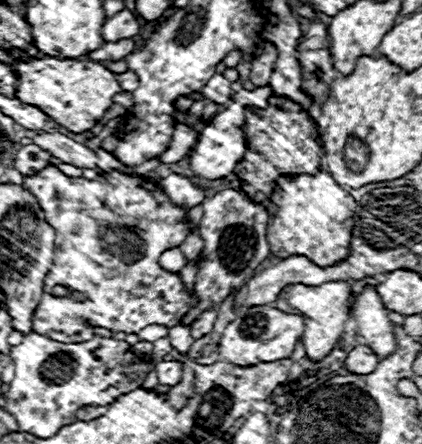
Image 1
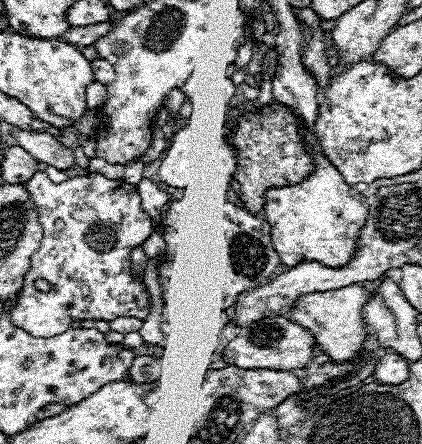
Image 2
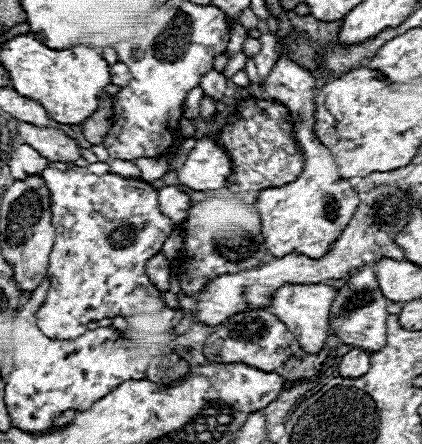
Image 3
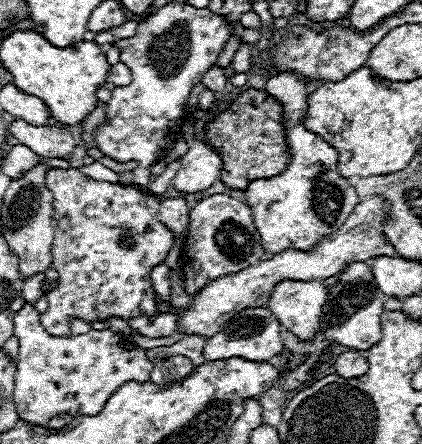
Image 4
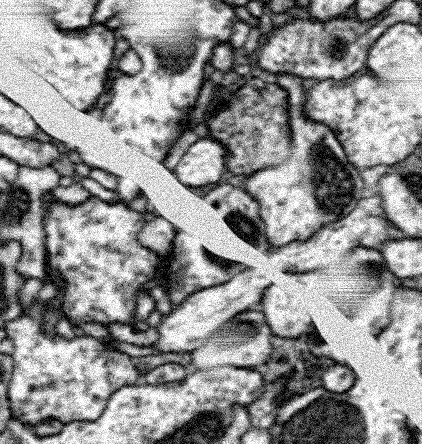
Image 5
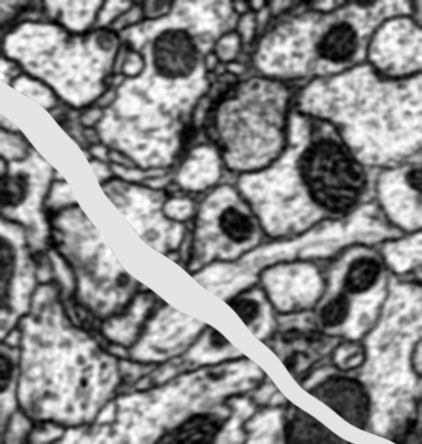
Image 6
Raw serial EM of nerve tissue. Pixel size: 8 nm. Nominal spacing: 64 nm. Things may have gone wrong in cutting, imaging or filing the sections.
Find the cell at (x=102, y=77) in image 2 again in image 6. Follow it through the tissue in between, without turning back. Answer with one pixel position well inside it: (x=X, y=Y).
(x=133, y=65)

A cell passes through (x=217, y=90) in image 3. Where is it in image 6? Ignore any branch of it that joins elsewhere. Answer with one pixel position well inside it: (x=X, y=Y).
(x=227, y=48)

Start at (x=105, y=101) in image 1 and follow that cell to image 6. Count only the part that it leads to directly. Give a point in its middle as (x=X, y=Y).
(x=76, y=65)

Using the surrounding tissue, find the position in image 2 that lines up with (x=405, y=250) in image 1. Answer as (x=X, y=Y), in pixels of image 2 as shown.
(x=421, y=245)

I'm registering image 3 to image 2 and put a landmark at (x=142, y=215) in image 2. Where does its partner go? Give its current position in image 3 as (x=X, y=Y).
(x=163, y=211)

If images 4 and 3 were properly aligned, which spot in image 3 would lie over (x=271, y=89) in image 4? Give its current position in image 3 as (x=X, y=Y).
(x=271, y=90)

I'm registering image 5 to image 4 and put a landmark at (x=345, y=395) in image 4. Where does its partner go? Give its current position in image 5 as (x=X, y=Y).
(x=335, y=407)

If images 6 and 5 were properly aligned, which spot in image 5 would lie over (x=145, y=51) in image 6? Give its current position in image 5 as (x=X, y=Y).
(x=142, y=50)

